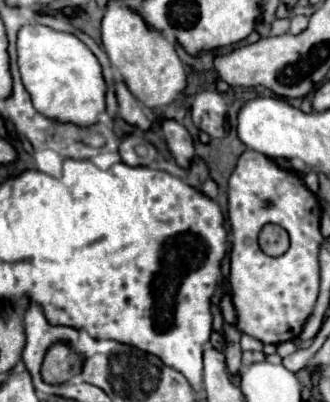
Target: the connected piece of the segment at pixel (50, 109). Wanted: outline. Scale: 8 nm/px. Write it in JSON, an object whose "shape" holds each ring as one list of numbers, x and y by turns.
{"shape":[[40,23,24,25,18,31,16,51,22,83,42,115,76,125,92,125,98,121,98,115,106,109,102,67,94,53,76,35,54,31]]}

